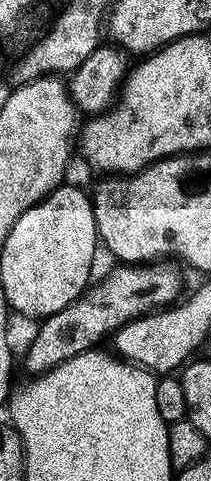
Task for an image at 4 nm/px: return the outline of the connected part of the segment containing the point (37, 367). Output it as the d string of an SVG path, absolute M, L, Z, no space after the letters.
M117 264L108 276L89 286L74 303L45 318L26 353L26 369L30 375L48 373L74 356L93 350L102 338L105 340L127 322L175 304L181 296L182 279L170 265L173 264Z

